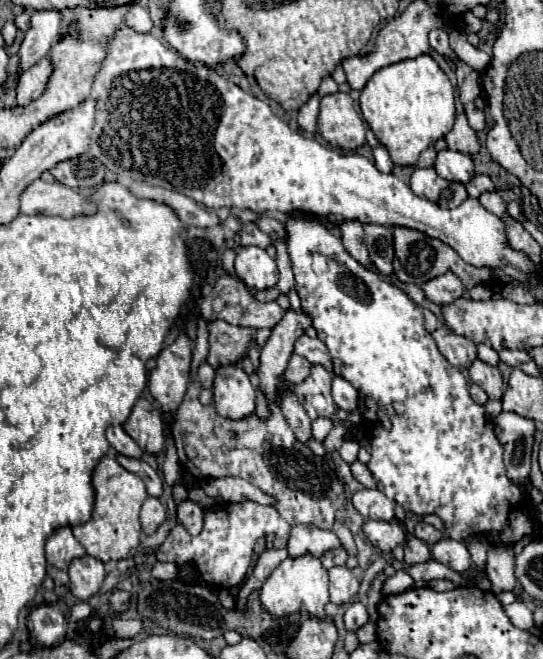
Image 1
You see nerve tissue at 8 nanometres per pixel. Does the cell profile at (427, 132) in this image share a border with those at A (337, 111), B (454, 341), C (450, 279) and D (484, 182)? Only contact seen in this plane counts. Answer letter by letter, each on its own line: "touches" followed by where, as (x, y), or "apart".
A: touches (361, 116)
B: apart
C: apart
D: apart

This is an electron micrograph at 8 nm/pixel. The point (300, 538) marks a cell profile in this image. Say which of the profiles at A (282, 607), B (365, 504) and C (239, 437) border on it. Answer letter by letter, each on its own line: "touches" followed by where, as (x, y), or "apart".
A: touches (304, 555)
B: apart
C: touches (311, 525)

